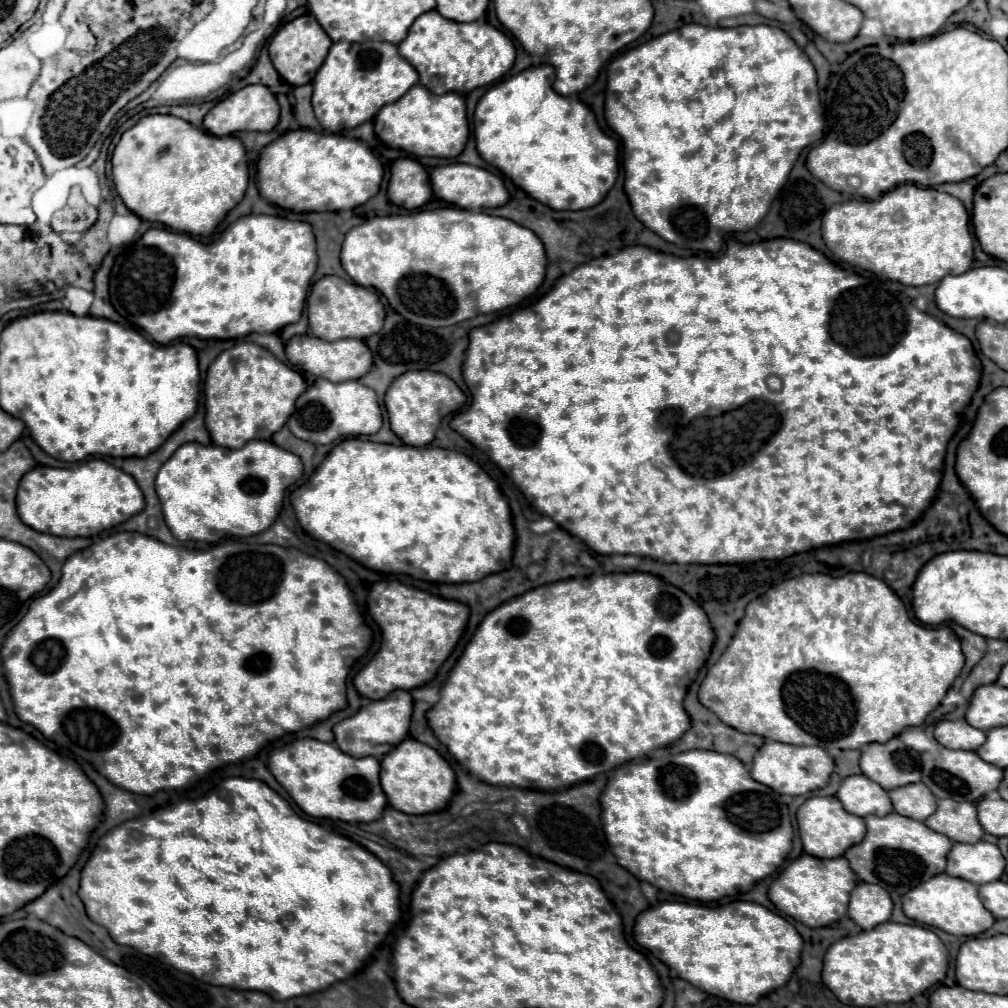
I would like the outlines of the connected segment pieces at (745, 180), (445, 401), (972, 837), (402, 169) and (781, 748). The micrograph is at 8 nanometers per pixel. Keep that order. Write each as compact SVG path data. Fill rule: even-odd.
M688 23L612 61L606 121L624 145L624 191L636 219L674 245L720 251L726 233L754 227L782 191L802 149L824 135L814 65L780 27L724 29Z
M406 371L392 381L384 397L392 431L402 439L402 443L412 447L428 445L434 439L442 415L460 409L464 401L466 397L460 391L460 387L444 373L436 373L436 371Z
M938 799L936 813L924 823L932 831L960 843L976 843L984 833L976 819L974 803L956 803L952 799Z
M410 157L396 159L390 167L388 199L404 209L418 209L426 205L432 197L432 187L428 183L426 169Z
M766 741L754 755L752 779L772 787L776 793L786 795L804 795L808 791L820 789L828 783L830 773L834 771L832 757L822 747L806 747L806 745L788 745L778 741Z

